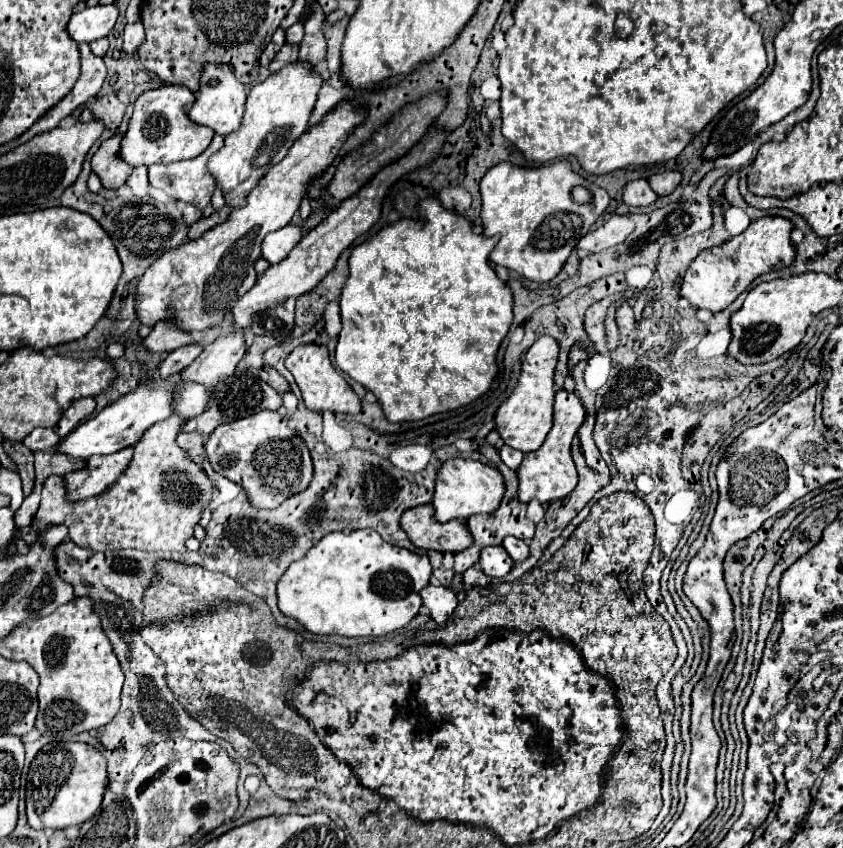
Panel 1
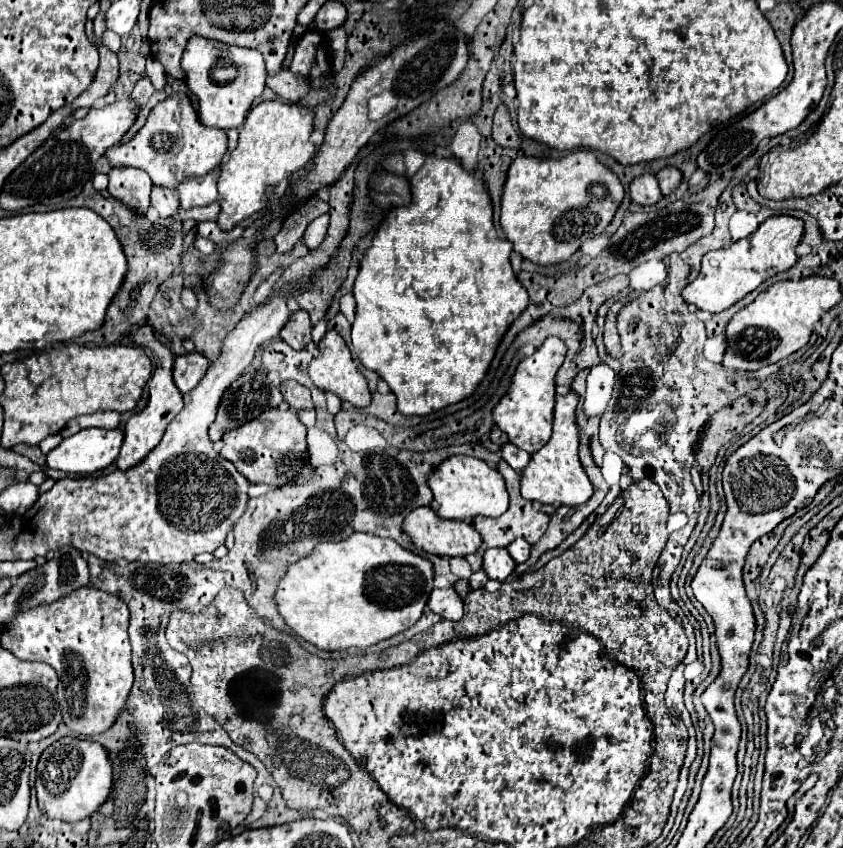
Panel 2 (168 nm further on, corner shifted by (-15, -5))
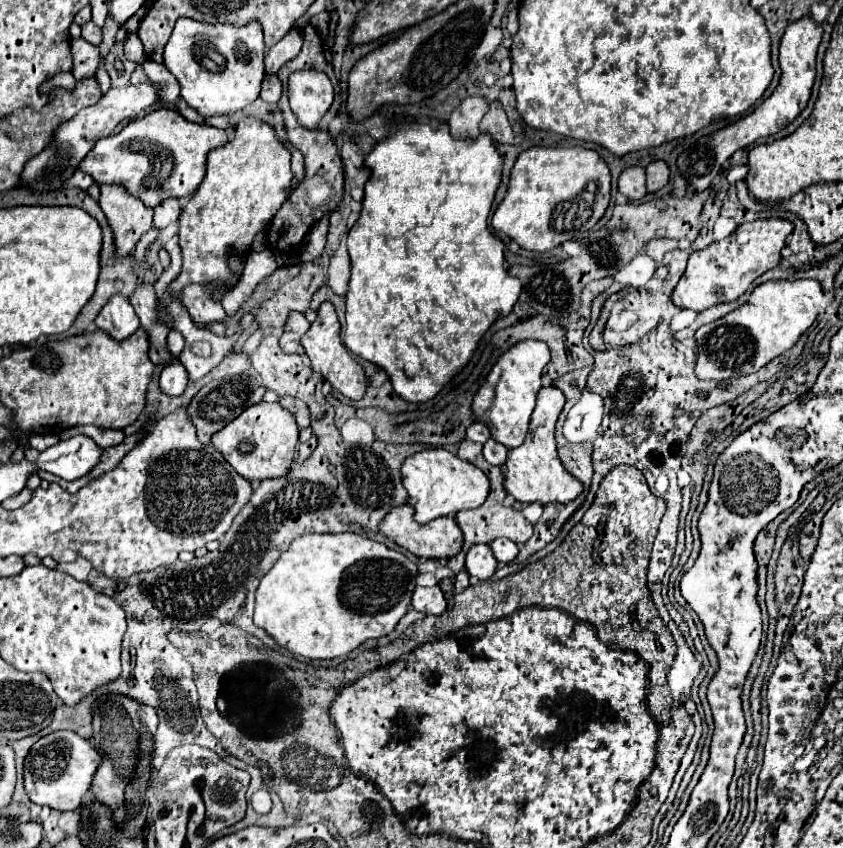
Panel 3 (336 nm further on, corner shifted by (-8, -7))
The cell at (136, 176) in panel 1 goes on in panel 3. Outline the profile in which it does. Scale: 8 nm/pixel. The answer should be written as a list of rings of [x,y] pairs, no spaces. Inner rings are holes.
[[[165,199],[165,203],[155,207],[155,217],[153,217],[153,225],[157,229],[165,229],[169,223],[177,221],[181,215],[181,205],[177,199]]]

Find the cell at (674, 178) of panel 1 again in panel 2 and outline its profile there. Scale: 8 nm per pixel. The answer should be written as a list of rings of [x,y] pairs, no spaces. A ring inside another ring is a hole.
[[[664,167],[664,169],[660,169],[658,173],[656,173],[656,177],[658,177],[658,181],[660,181],[660,191],[662,191],[662,195],[670,195],[678,185],[680,185],[680,181],[682,181],[682,173],[676,169],[676,167]]]

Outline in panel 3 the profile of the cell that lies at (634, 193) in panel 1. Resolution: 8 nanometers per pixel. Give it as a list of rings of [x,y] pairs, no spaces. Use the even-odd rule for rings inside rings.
[[[631,167],[625,169],[619,177],[619,191],[629,199],[629,201],[639,201],[641,197],[647,195],[645,189],[645,169],[643,167]]]

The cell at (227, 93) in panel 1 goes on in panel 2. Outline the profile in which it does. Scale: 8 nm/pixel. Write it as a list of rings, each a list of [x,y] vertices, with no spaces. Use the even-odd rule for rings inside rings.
[[[192,35],[186,43],[184,55],[182,55],[182,69],[186,73],[184,83],[190,89],[190,93],[196,95],[198,99],[198,117],[206,127],[218,127],[218,129],[230,129],[230,127],[240,127],[246,119],[246,113],[250,111],[256,95],[262,95],[266,89],[266,65],[264,57],[258,49],[252,47],[240,47],[240,45],[230,45],[222,41],[214,41],[208,37]]]

